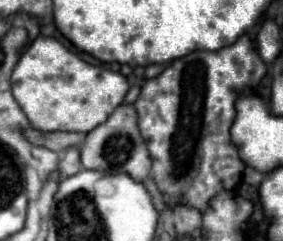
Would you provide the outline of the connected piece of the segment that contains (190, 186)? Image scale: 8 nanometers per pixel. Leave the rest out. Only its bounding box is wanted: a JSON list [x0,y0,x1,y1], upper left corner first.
[134,34,266,212]

